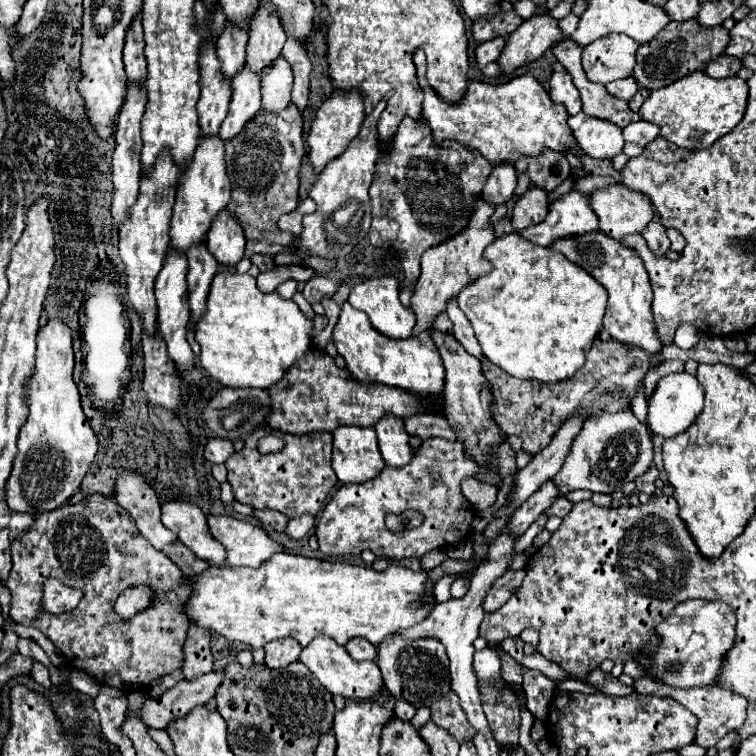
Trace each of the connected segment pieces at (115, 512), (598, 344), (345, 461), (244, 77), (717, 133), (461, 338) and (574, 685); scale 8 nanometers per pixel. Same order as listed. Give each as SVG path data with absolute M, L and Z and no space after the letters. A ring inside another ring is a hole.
M92 494L78 504L64 504L52 512L38 514L32 530L28 530L28 534L20 534L20 538L14 538L10 542L10 550L12 570L10 576L2 582L2 586L6 586L12 594L10 616L18 624L32 626L44 632L54 642L54 646L64 654L68 666L90 674L98 684L106 684L122 692L148 688L156 678L182 668L182 646L186 642L186 634L190 628L188 618L184 616L184 602L190 592L188 584L184 582L184 574L160 550L156 550L138 534L132 518L112 498ZM50 576L60 578L66 586L82 590L84 596L72 612L40 612L42 584ZM130 586L150 586L156 592L156 600L150 608L136 614L132 620L124 622L118 614L114 614L114 602L120 596L120 592Z
M596 338L592 344L586 364L572 376L572 380L562 380L556 384L540 384L536 380L520 380L510 374L504 374L498 366L482 360L482 374L486 376L492 394L494 394L494 420L506 436L522 438L522 450L530 456L538 454L552 442L556 434L556 422L562 426L564 420L572 414L584 414L584 418L598 416L600 412L620 412L632 406L632 398L638 392L638 384L646 376L650 366L650 356L638 348L624 350L616 340L602 342Z
M340 426L334 430L332 470L342 484L368 482L380 474L384 460L378 450L374 428Z
M244 66L232 78L232 100L228 108L228 116L220 124L220 138L228 140L236 136L244 124L260 110L260 74L252 74L248 66Z
M692 72L670 86L650 92L648 100L640 108L640 116L646 122L660 126L660 136L668 142L686 148L698 150L712 146L718 138L734 130L742 120L748 102L748 84L738 76L714 80L704 72Z
M456 300L448 302L448 318L454 322L454 336L456 336L456 340L464 346L464 350L468 350L468 354L472 354L474 358L482 360L484 354L482 354L480 344L478 344L478 340L476 340L476 336L474 336L474 330L472 330L472 326L470 326L468 318L464 316L464 312L460 312Z
M575 679L558 682L558 684L556 684L556 690L568 690L568 692L582 692L586 694L593 694L596 692L593 686Z

